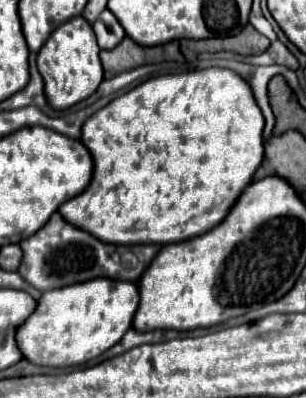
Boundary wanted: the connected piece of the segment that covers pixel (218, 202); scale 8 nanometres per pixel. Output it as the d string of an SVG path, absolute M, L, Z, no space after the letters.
M208 67L192 73L148 79L86 119L82 143L90 147L94 175L86 191L66 201L58 211L76 227L114 245L162 245L192 239L222 223L242 191L252 183L264 159L262 131L264 117L252 87L232 69Z

